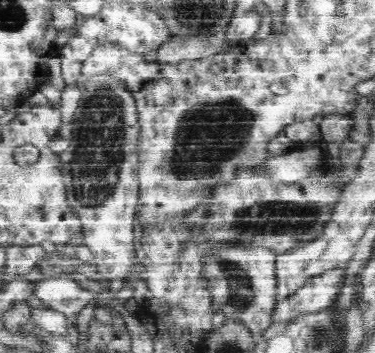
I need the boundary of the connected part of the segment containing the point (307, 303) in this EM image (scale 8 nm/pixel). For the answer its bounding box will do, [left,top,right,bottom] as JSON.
[269,271,345,325]

